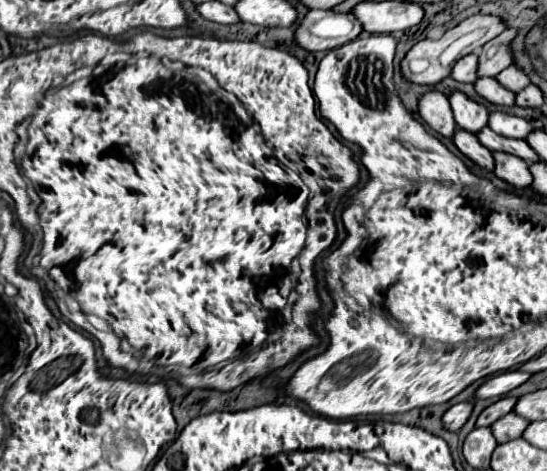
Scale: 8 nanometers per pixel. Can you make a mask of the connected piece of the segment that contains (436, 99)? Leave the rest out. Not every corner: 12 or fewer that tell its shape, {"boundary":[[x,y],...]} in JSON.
{"boundary":[[444,92],[420,98],[420,118],[438,134],[452,138],[456,120]]}

